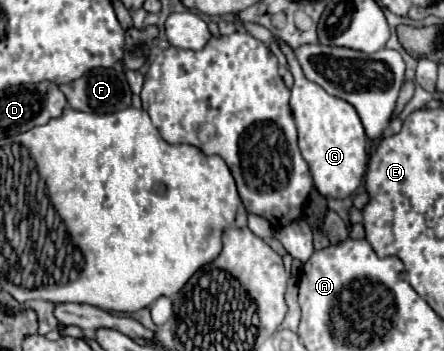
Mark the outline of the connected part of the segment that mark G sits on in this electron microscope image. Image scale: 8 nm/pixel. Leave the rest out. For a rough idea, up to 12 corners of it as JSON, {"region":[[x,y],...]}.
{"region":[[294,78],[298,146],[324,198],[358,190],[368,160],[352,104],[306,80]]}

